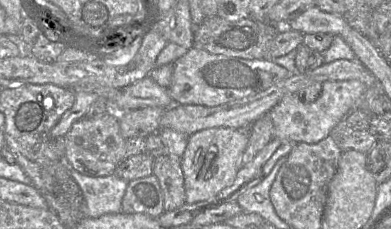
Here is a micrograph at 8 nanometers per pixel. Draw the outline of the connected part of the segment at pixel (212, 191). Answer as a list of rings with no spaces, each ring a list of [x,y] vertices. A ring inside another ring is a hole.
[[[212,127],[189,136],[181,156],[186,203],[208,200],[230,186],[242,167],[241,157],[248,144],[248,130],[232,127]]]

